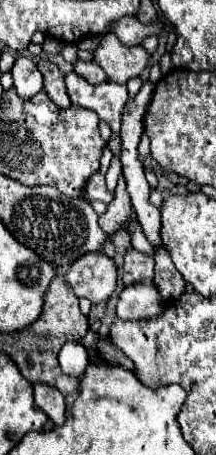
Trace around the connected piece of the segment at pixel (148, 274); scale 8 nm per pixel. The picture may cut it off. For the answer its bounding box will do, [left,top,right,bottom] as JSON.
[123,246,153,286]

